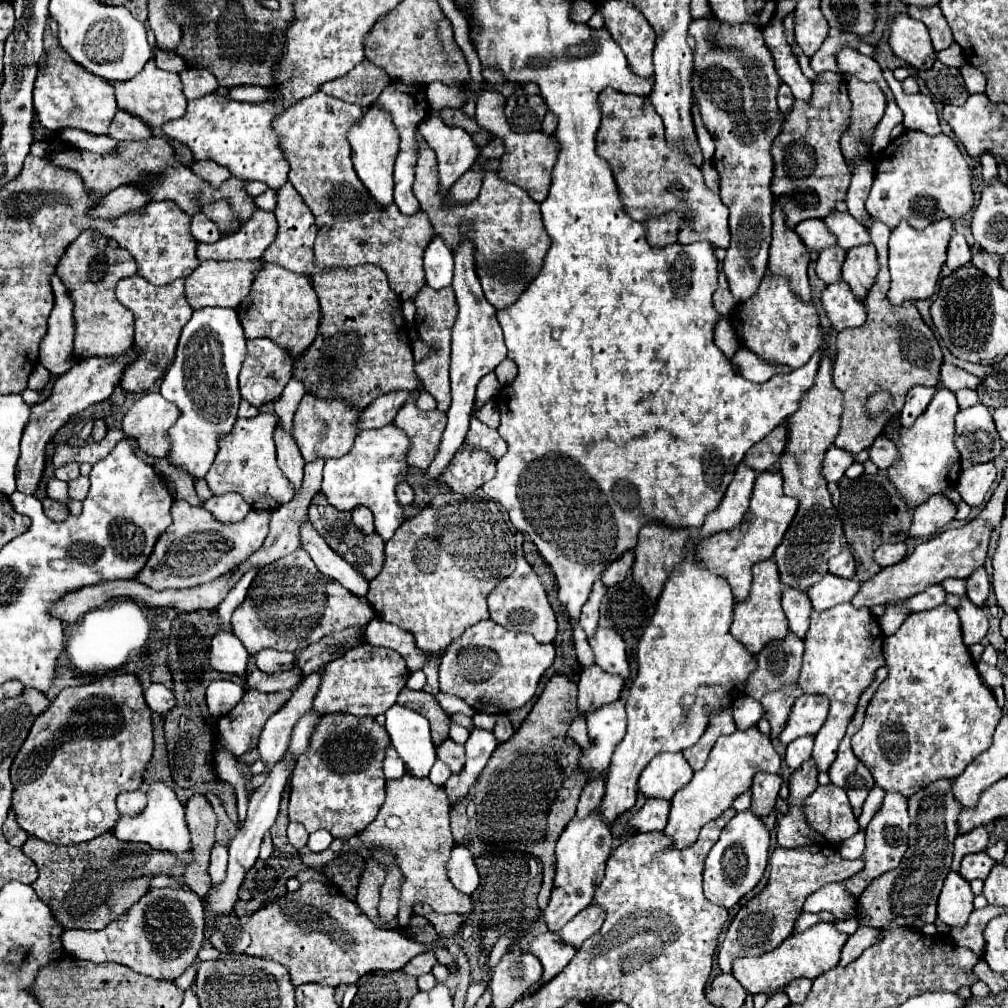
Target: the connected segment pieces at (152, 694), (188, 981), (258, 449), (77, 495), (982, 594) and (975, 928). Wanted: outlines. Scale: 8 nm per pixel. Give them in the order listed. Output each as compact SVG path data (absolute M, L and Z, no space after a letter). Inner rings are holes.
M151 683L149 689L143 691L145 703L151 711L165 715L173 707L173 691L161 683Z
M197 963L193 967L189 967L181 977L177 977L173 983L177 983L175 987L179 989L187 989L189 985L193 985L193 979L195 979L195 973L197 973Z
M259 413L253 419L237 419L233 429L219 437L217 457L207 473L207 485L213 491L213 495L239 493L257 511L275 511L277 507L293 499L295 495L293 487L289 485L289 481L285 481L275 461L273 433L275 433L275 415ZM275 481L279 481L279 489L273 487Z
M77 477L75 481L69 483L69 497L71 499L83 501L83 497L87 495L87 491L89 491L89 479L87 477Z
M977 567L977 569L969 575L969 579L965 579L965 581L967 581L967 597L969 597L977 607L983 607L983 605L985 605L985 599L987 599L987 595L989 595L989 589L991 589L989 577L987 577L985 569L983 569L983 567Z
M985 907L985 909L979 909L979 911L973 911L971 915L969 915L969 921L967 921L967 925L965 927L959 927L959 929L951 929L951 939L953 939L953 943L957 943L957 945L961 945L961 947L969 947L969 949L975 949L977 951L977 955L981 955L983 957L983 949L985 949L985 945L983 945L983 929L985 929L985 925L993 919L993 917L997 917L997 915L1001 915L1001 913L1005 913L1007 911L1007 907Z

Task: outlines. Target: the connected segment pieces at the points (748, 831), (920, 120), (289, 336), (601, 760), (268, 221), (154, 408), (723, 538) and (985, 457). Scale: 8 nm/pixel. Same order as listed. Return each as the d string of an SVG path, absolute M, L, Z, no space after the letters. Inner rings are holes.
M751 809L739 811L721 831L719 841L713 845L713 849L707 855L705 871L703 871L703 891L705 897L721 907L733 907L747 891L751 891L759 879L763 877L763 871L767 867L767 855L769 855L769 829L761 817L757 817Z
M885 71L883 73L887 85L893 91L895 103L899 105L899 109L907 115L903 117L903 125L905 129L913 129L913 131L923 131L927 135L937 135L941 133L939 127L939 119L937 119L937 111L935 105L931 101L931 97L923 95L923 93L915 93L915 95L905 95L901 89L901 83L893 77L893 71Z
M271 263L263 265L253 281L251 293L237 307L237 313L247 339L269 337L277 345L283 345L293 357L301 355L313 343L321 319L319 299L313 291L311 277L305 273L289 273L283 267Z
M622 698L587 713L587 731L593 745L583 750L579 759L579 766L581 764L581 771L587 779L607 771L611 753L621 737L625 737L626 727L625 700Z
M257 207L245 227L215 243L197 243L197 259L227 261L227 259L255 259L273 243L277 235L277 221L271 211Z
M145 393L123 417L123 431L137 437L139 449L147 455L159 457L165 429L177 421L179 409L163 399L159 393Z
M769 471L759 473L755 479L753 493L751 493L751 505L741 525L737 529L731 529L729 533L717 533L717 537L709 537L709 541L705 541L701 549L697 549L697 555L705 561L705 565L715 569L729 581L735 599L747 597L749 585L751 585L753 563L769 559L773 555L773 549L777 549L777 545L781 543L785 529L791 525L797 513L797 507L799 507L799 501L783 493L779 473L769 473Z
M983 403L961 409L955 417L955 429L955 445L963 459L987 463L993 461L1003 449L993 417Z

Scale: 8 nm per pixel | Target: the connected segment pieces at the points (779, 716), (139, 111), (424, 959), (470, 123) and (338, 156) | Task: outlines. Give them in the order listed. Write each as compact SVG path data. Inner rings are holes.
M789 631L785 639L771 641L761 649L761 653L757 655L757 669L749 675L745 683L745 693L761 701L765 709L765 719L771 723L771 739L775 739L777 733L781 733L781 725L785 725L785 717L789 715L793 701L803 693L797 685L801 655L803 655L803 639L799 639L795 633Z
M153 57L147 61L145 69L131 81L125 83L113 83L113 91L117 97L117 107L131 113L133 117L139 117L147 127L161 127L169 119L183 117L187 109L187 99L181 91L181 79L177 73L163 71L153 63Z
M427 951L427 953L421 953L421 955L413 957L413 959L403 967L403 971L405 971L405 973L409 973L409 975L419 977L419 975L431 973L431 969L433 969L433 965L435 965L435 963L437 963L435 953L433 953L433 951Z
M445 107L443 109L443 123L445 125L451 125L451 127L461 127L467 133L473 133L473 129L477 129L475 119L467 117L461 109L451 109L451 107Z
M313 93L279 113L271 125L279 137L283 157L291 167L289 181L311 209L319 227L313 247L317 269L325 271L375 263L387 273L399 297L407 301L425 285L423 253L437 233L429 213L423 209L403 217L397 205L389 205L389 209L377 209L377 205L373 205L367 189L355 177L347 141L349 127L361 117L363 109L359 105L339 101L325 93Z

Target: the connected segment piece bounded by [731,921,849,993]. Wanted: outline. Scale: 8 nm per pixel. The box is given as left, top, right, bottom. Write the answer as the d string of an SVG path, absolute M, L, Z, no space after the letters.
M819 921L803 933L793 933L787 937L777 949L759 955L759 957L741 957L733 961L733 977L749 991L749 993L775 993L783 989L791 979L809 977L815 979L817 975L833 969L839 963L841 947L849 935L837 929L837 921Z

